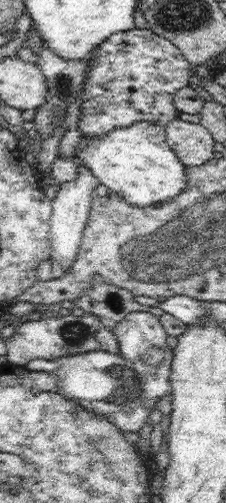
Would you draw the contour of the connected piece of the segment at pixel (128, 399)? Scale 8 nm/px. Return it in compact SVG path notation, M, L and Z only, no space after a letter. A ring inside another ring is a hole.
M146 311L128 313L113 328L113 333L120 343L120 354L109 354L100 349L86 354L72 354L64 358L34 359L25 364L32 371L48 371L56 375L56 391L64 398L106 417L112 424L124 431L140 432L149 418L149 412L156 407L159 399L171 393L170 373L173 350L166 343L167 332L160 319Z

